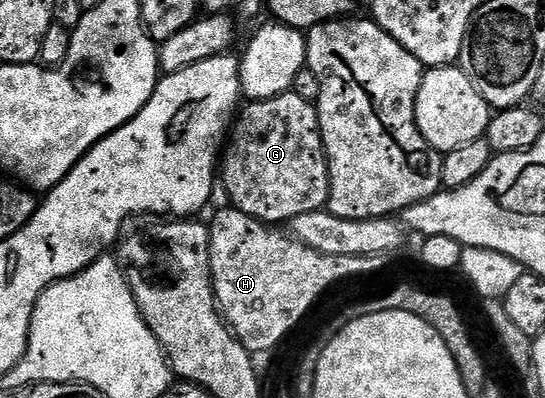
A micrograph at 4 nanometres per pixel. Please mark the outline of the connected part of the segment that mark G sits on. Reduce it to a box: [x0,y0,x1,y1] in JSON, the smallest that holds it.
[219,90,329,226]

